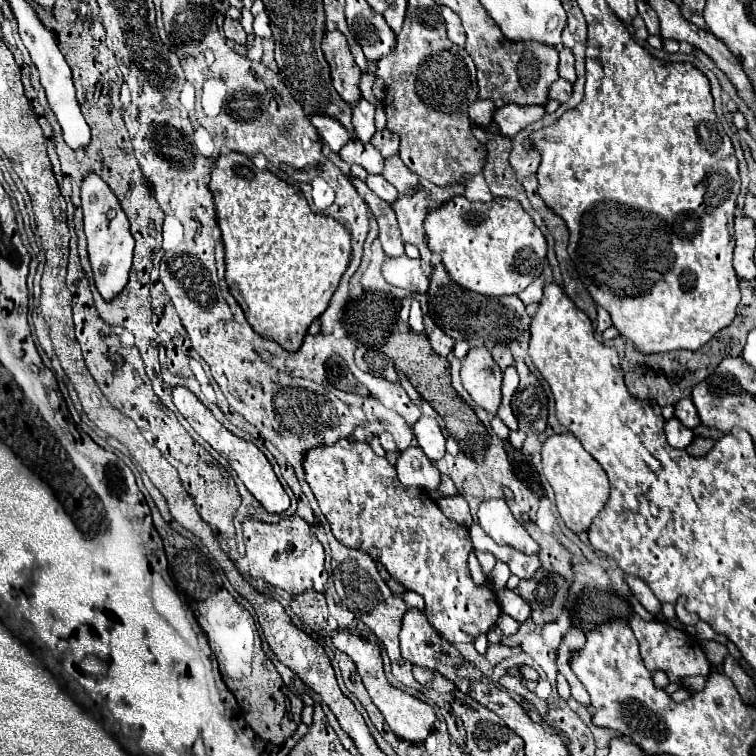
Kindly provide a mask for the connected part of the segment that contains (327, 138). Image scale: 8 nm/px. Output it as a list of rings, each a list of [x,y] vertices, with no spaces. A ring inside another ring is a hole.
[[[310,117],[312,125],[316,127],[320,139],[334,151],[338,153],[348,141],[350,141],[350,133],[332,117]]]

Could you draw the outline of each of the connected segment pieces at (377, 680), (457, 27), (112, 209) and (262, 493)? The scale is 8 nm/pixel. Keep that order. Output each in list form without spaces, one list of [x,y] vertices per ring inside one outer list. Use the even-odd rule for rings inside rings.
[[[336,631],[334,637],[332,637],[332,643],[336,649],[344,651],[356,665],[360,677],[362,677],[362,683],[372,699],[372,703],[380,709],[380,713],[384,715],[388,727],[394,731],[396,737],[404,739],[404,741],[410,741],[410,743],[422,743],[430,731],[432,731],[432,725],[436,721],[436,715],[434,715],[434,709],[428,705],[428,703],[422,703],[420,699],[392,687],[384,675],[384,663],[382,663],[382,655],[380,655],[380,647],[378,645],[372,645],[368,639],[362,639],[362,637],[356,637],[348,631]]]
[[[442,5],[442,15],[444,15],[444,21],[446,21],[446,33],[448,33],[448,39],[456,45],[464,45],[466,43],[466,35],[464,35],[464,29],[462,29],[462,23],[460,19],[452,13],[452,9],[444,7]]]
[[[88,173],[82,181],[82,211],[84,211],[84,231],[88,237],[88,255],[94,271],[94,281],[100,295],[108,301],[118,295],[126,283],[132,267],[134,239],[130,233],[130,223],[122,211],[118,197],[112,193],[108,183],[104,183],[96,173]]]
[[[174,387],[172,391],[172,399],[174,399],[174,405],[178,407],[178,411],[184,415],[184,419],[192,425],[192,429],[204,439],[208,441],[224,459],[228,459],[228,463],[232,465],[232,469],[238,473],[240,481],[246,485],[246,489],[260,501],[260,505],[268,511],[268,513],[282,513],[290,507],[290,497],[286,495],[282,483],[278,481],[272,465],[268,463],[266,455],[250,441],[242,439],[242,437],[236,437],[234,433],[230,433],[214,415],[212,411],[188,389],[188,387]]]

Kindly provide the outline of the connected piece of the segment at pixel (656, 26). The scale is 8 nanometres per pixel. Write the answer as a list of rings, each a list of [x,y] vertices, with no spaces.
[[[638,1],[638,13],[642,15],[648,33],[650,35],[660,35],[660,23],[658,23],[658,17],[656,17],[654,9],[650,9],[644,1]]]

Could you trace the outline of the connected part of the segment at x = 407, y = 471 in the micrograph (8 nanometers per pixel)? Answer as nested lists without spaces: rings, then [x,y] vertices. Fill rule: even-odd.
[[[410,447],[402,451],[396,463],[396,469],[398,469],[398,479],[406,487],[418,487],[422,491],[436,491],[440,485],[438,469],[418,447]]]

